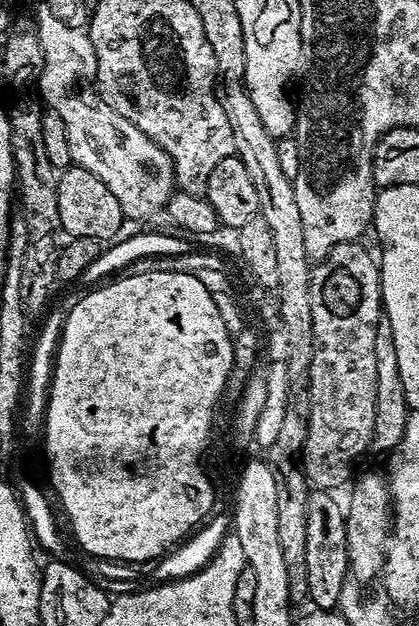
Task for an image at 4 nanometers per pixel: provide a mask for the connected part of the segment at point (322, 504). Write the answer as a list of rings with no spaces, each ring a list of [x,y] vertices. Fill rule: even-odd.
[[[311,490],[308,494],[306,521],[306,573],[308,574],[307,599],[316,609],[336,607],[348,579],[349,549],[347,547],[347,518],[344,505],[334,500],[327,490]],[[347,576],[347,577],[346,577]],[[315,603],[315,604],[313,604]]]

